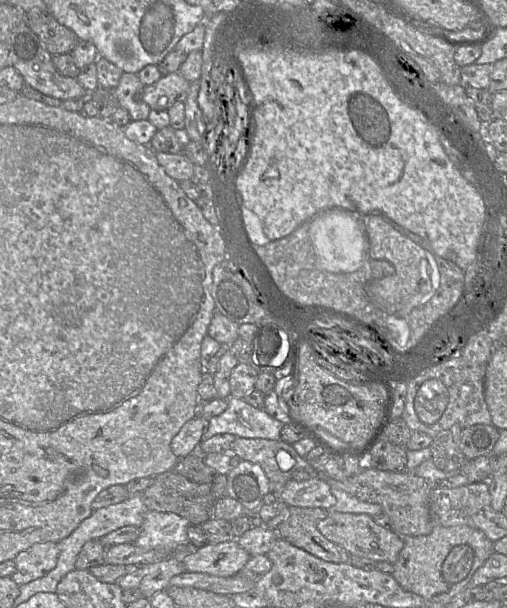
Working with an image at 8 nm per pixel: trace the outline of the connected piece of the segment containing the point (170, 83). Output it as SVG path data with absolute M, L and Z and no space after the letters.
M174 72L144 86L142 99L152 110L167 111L175 103L185 102L189 88L190 82L179 72Z

